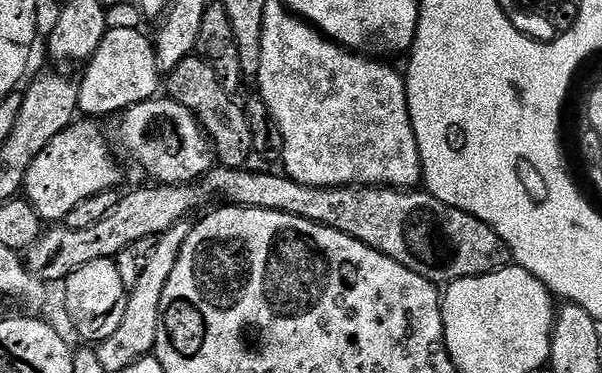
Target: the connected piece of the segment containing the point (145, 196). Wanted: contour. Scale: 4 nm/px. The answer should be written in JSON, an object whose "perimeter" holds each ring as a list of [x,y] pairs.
{"perimeter":[[[214,167],[191,185],[154,184],[153,189],[133,189],[129,194],[126,192],[115,211],[111,211],[107,219],[99,219],[95,227],[46,228],[41,238],[27,250],[29,272],[42,283],[64,282],[65,278],[79,271],[79,267],[95,263],[95,259],[116,259],[119,251],[131,247],[131,243],[160,237],[186,220],[192,209],[217,196],[226,197],[224,200],[230,205],[279,211],[302,217],[316,225],[338,229],[434,283],[487,275],[510,264],[509,249],[495,230],[475,219],[475,215],[447,207],[447,203],[435,199],[428,191],[392,187],[320,189],[300,185],[280,172],[249,172],[248,168]]]}

